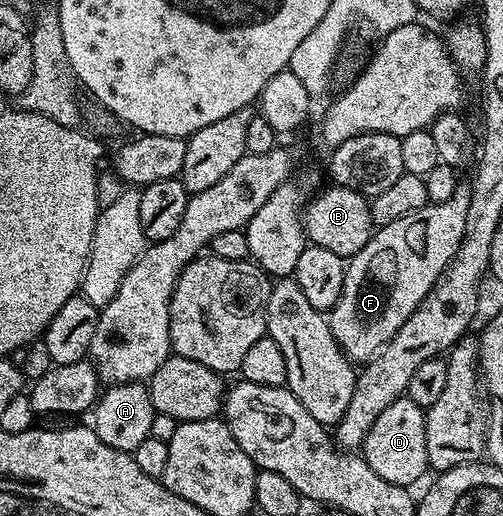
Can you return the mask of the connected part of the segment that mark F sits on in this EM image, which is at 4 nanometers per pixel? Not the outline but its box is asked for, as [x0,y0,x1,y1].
[329,183,470,363]

